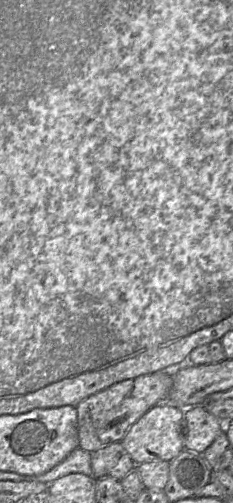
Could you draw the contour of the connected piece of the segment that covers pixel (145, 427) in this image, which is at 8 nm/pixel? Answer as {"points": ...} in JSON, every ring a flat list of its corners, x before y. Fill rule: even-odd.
{"points":[[169,402,159,403,131,426,121,444,136,465,153,460,172,461,185,449,183,421,184,409]]}

